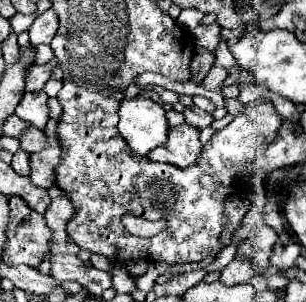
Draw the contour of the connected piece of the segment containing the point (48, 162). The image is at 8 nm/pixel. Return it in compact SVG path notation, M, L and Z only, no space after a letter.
M47 138L49 148L45 152L31 154L31 182L39 188L49 190L55 186L55 166L59 166L61 146L57 140Z

